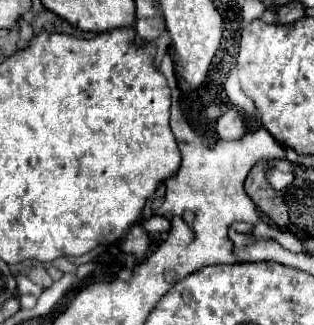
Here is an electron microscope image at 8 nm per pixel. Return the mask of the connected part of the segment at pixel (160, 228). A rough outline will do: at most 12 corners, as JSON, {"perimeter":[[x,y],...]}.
{"perimeter":[[151,216],[141,222],[147,234],[167,232],[169,220],[163,216]]}

